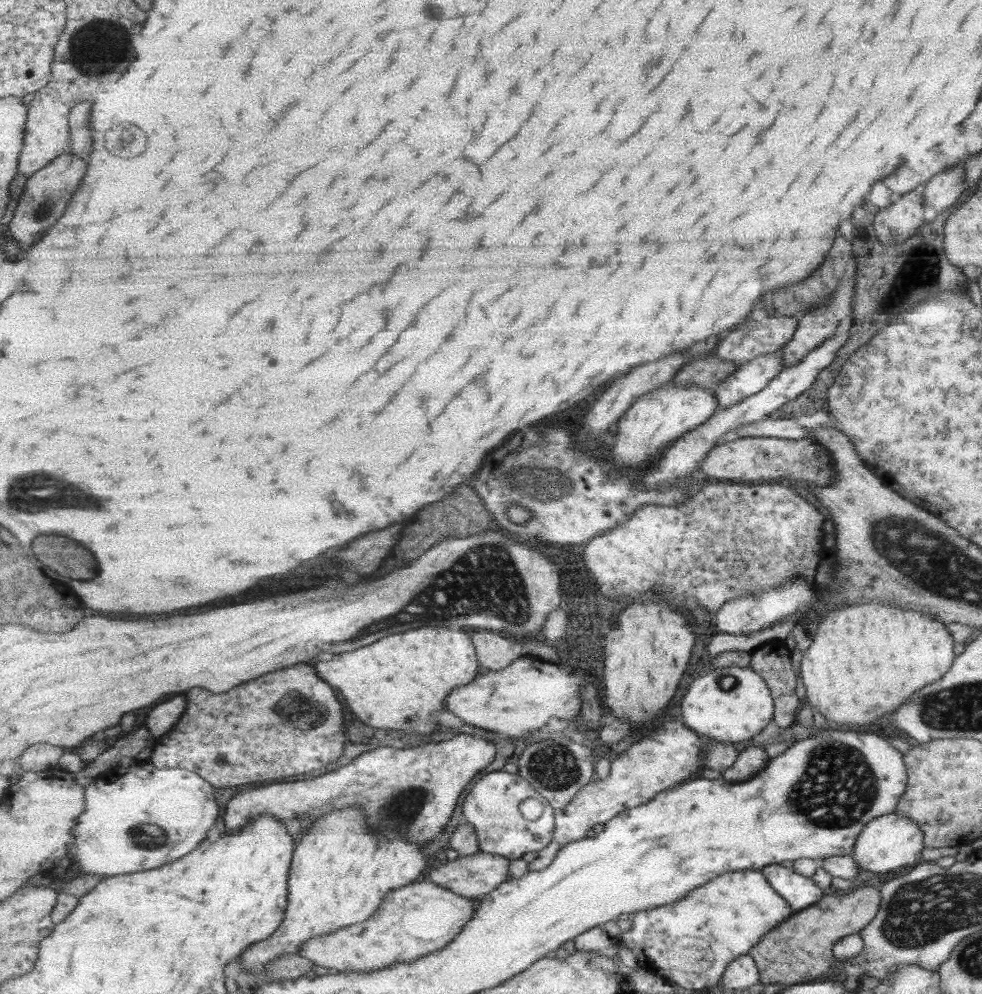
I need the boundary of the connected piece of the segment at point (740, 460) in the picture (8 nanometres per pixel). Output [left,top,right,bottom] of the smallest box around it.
[701,435,834,486]

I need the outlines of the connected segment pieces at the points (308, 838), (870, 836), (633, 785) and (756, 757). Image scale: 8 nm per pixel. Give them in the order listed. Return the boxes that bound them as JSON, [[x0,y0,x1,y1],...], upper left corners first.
[[239,807,427,978],[849,814,923,872],[529,720,701,871],[719,747,769,782]]

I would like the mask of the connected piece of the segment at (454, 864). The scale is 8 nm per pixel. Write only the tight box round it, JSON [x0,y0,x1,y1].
[426,850,511,901]

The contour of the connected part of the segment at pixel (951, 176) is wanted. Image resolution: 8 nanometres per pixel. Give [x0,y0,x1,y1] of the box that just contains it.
[923,163,965,214]

